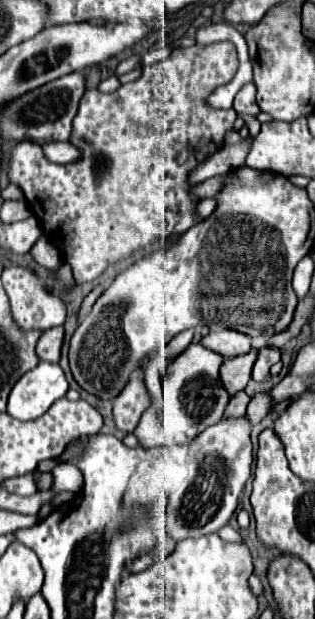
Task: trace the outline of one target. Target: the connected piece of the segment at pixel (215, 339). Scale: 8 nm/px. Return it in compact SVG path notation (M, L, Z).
M223 329L223 331L215 331L209 333L201 339L201 345L223 355L225 359L229 357L237 357L243 353L251 351L251 337L233 329Z

